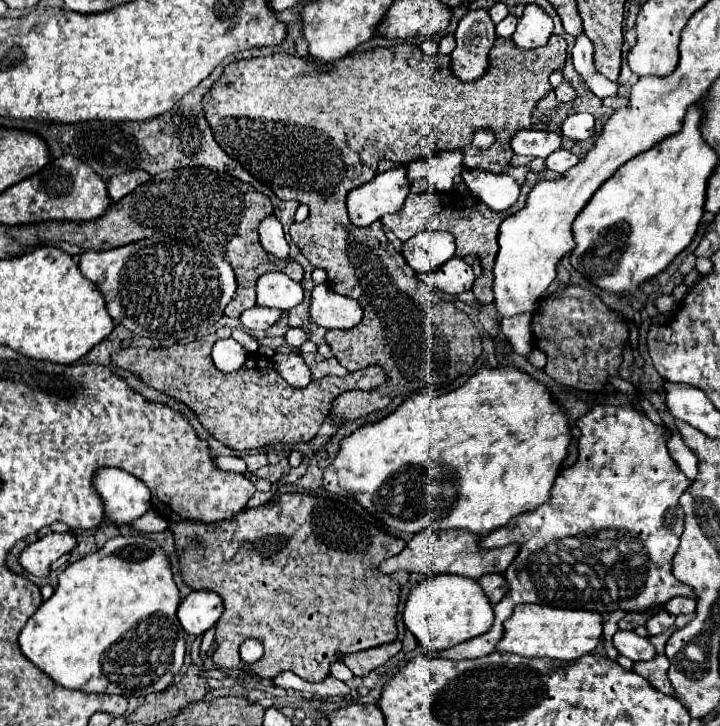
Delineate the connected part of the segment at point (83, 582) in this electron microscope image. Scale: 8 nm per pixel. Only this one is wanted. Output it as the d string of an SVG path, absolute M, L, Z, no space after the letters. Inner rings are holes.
M116 536L110 538L102 550L84 556L82 560L70 564L60 576L58 576L58 586L54 590L54 594L40 604L40 608L30 616L28 624L22 628L20 638L18 638L18 646L20 652L34 664L38 666L44 674L48 674L56 684L70 688L70 690L80 690L80 692L94 692L94 694L118 694L118 696L126 696L126 698L140 698L140 696L148 696L148 694L160 694L164 690L168 690L168 686L172 684L174 676L180 672L182 664L184 664L184 652L186 652L186 632L180 626L178 618L176 618L176 610L180 604L180 594L176 588L176 582L172 580L172 572L170 572L170 564L168 558L164 554L164 550L160 546L152 548L150 552L146 550L146 540L140 536Z

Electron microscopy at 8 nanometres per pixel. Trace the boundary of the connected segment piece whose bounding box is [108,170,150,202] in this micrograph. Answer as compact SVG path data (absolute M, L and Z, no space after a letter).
M134 170L134 172L126 172L126 174L118 174L108 182L108 194L114 202L118 202L120 198L124 198L126 194L130 194L136 186L144 184L150 180L150 174L144 170Z

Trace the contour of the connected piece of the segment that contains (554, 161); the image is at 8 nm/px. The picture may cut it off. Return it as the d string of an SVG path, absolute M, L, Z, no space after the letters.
M558 150L558 152L550 154L550 156L544 160L544 164L546 164L546 168L548 168L548 170L563 174L578 164L580 160L581 159L570 152L570 150Z

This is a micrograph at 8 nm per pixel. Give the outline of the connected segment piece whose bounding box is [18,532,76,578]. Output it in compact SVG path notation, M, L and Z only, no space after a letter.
M46 534L44 538L28 544L20 556L18 564L36 578L46 578L50 574L50 564L58 560L62 554L68 554L76 548L76 540L72 534Z

